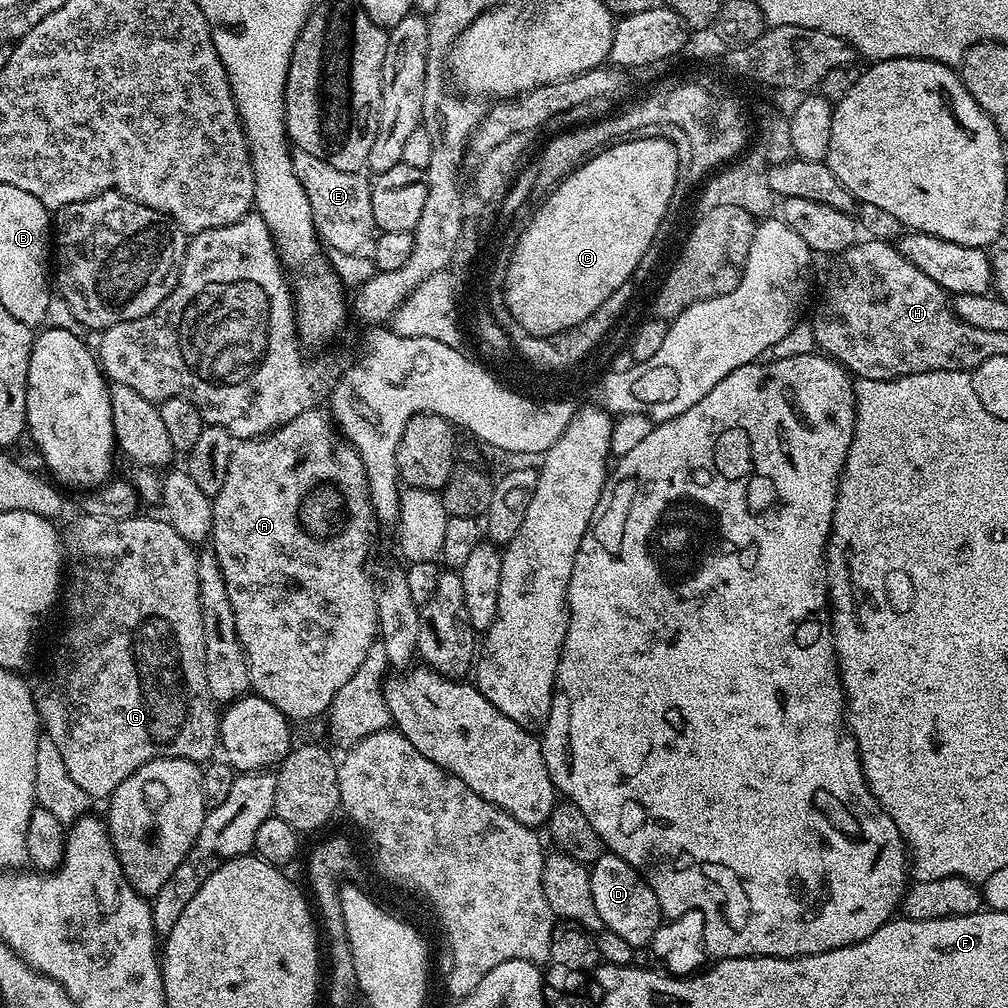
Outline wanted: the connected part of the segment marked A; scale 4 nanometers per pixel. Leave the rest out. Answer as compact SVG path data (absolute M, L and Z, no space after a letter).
M316 406L308 408L302 414L298 414L298 418L286 422L264 436L257 436L255 440L239 441L230 454L230 470L226 470L226 482L222 482L222 490L212 501L214 522L210 546L216 553L216 561L222 570L222 578L230 594L230 606L234 610L234 626L238 630L240 644L248 658L248 687L292 722L308 720L311 716L323 717L329 711L335 692L353 677L358 666L361 666L363 659L366 658L371 644L378 640L380 626L380 615L376 609L378 588L375 583L372 585L372 576L368 573L368 555L372 552L374 509L368 498L362 458L347 442L340 442L336 448L337 437L334 435L333 425L329 417L325 413L324 417L318 408Z

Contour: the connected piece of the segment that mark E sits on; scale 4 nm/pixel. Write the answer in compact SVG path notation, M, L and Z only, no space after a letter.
M299 150L293 151L292 161L294 174L298 174L298 182L302 182L306 198L310 198L312 216L316 219L321 241L327 247L329 244L332 252L363 253L373 243L377 231L372 205L372 180L363 171L334 170L330 162L322 162Z

